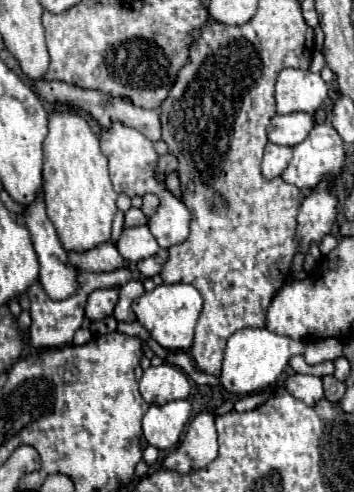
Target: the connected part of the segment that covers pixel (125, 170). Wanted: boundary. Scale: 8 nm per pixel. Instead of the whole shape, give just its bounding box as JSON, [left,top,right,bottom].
[100,122,166,196]

